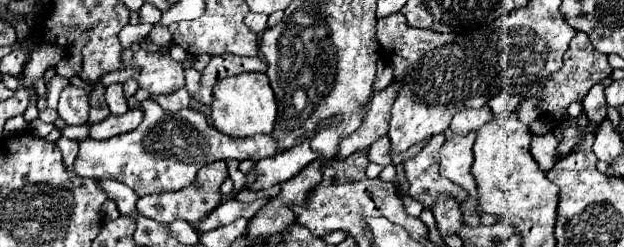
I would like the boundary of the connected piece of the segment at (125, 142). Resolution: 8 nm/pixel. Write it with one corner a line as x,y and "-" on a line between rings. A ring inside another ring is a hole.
143,101
141,105
145,119
143,123
131,131
117,135
115,139
95,141
85,139
79,143
79,155
75,159
75,173
81,177
93,179
117,179
131,187
139,197
163,191
181,191
189,187
197,171
219,159
251,159
259,161
263,157
271,157
277,153
277,141
273,135
251,135
251,137
229,137
219,133
207,119
193,111
181,109
175,113
163,111
153,101

